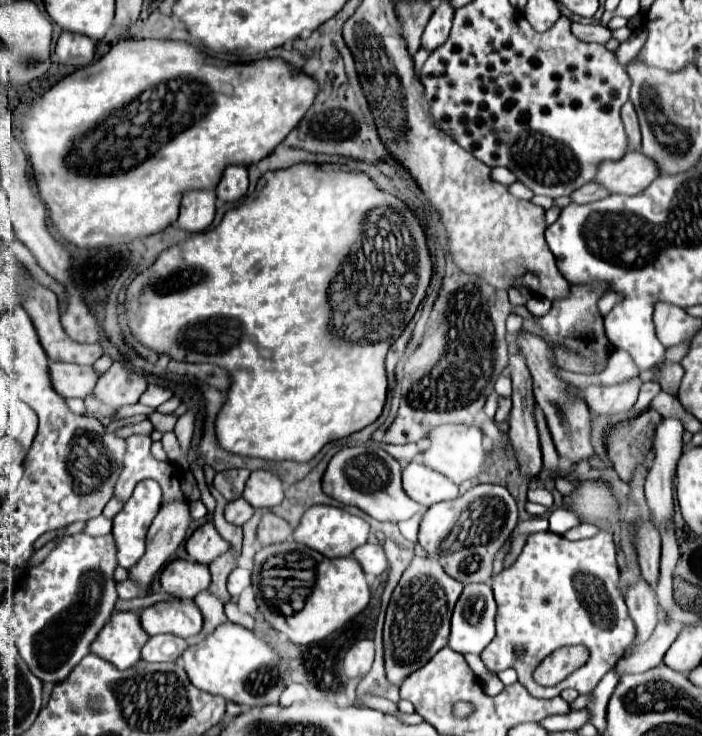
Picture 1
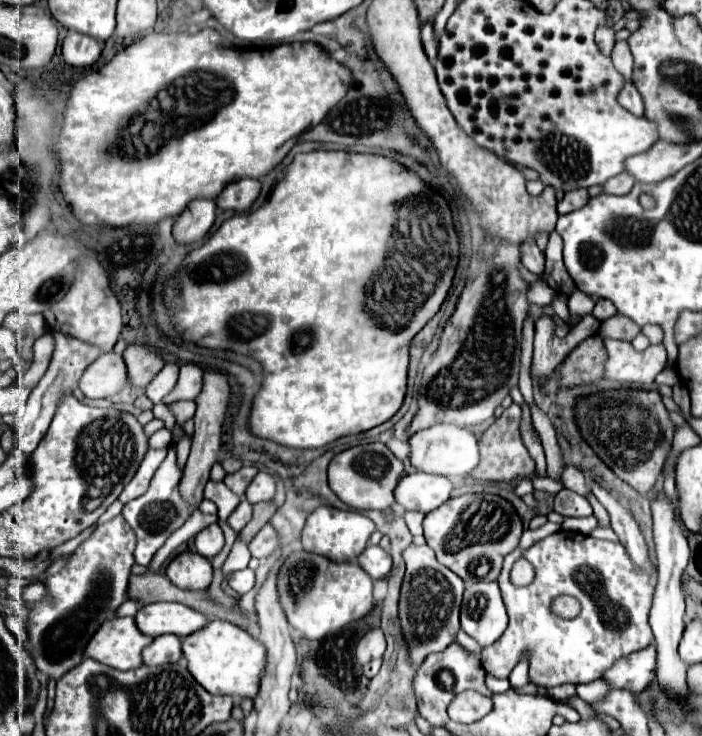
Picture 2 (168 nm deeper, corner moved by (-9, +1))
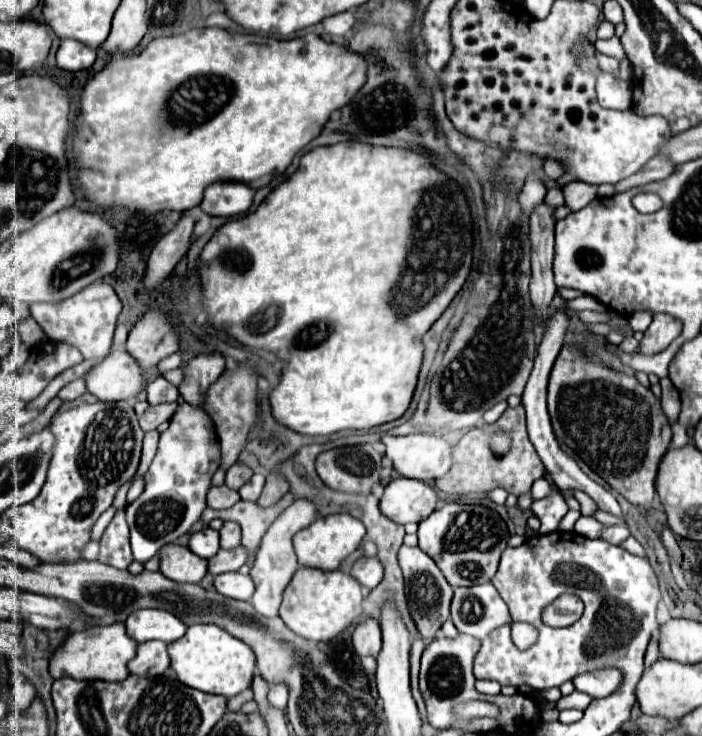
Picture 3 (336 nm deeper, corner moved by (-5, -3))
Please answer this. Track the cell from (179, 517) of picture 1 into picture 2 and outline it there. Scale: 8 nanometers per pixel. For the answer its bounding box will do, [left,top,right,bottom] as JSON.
[180,372,228,510]

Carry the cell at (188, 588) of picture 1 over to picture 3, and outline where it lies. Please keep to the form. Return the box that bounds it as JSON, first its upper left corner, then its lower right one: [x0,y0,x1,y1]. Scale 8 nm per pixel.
[160,544,206,582]

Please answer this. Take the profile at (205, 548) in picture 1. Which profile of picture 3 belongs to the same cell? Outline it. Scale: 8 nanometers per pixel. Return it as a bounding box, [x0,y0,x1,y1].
[188,526,220,560]

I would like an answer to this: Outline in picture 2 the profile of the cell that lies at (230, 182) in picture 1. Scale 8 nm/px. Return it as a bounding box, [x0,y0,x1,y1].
[216,178,260,212]

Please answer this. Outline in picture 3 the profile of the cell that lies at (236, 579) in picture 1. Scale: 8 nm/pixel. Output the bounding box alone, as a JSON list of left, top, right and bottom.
[214,572,256,600]

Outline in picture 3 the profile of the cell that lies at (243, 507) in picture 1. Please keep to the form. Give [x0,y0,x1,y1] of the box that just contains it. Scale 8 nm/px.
[220,522,240,550]

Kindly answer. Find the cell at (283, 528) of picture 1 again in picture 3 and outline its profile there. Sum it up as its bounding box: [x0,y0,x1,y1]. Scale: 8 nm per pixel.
[208,546,248,576]

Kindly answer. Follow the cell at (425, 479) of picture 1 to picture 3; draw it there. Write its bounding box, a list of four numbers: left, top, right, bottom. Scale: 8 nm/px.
[378,478,436,524]

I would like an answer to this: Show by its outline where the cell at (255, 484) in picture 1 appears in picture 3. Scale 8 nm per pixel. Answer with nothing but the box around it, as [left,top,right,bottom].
[238,472,264,502]

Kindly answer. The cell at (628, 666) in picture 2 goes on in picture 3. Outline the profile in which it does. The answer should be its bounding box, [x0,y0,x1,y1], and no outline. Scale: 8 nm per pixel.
[572,668,622,698]

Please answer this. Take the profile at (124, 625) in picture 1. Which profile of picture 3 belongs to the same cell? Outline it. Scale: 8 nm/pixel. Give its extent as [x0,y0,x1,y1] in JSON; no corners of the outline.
[50,624,136,682]

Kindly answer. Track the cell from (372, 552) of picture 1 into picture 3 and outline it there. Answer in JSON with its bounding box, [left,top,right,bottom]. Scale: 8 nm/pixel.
[350,558,384,590]

